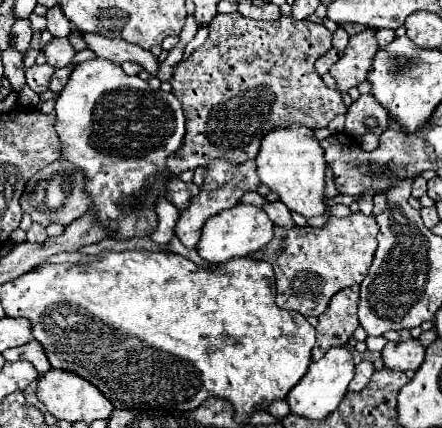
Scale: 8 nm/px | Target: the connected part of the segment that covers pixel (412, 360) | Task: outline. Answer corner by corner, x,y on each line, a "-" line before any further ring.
407,339
403,343
387,343
381,353
385,367
399,371
415,371
423,363
425,347
419,343
419,339

